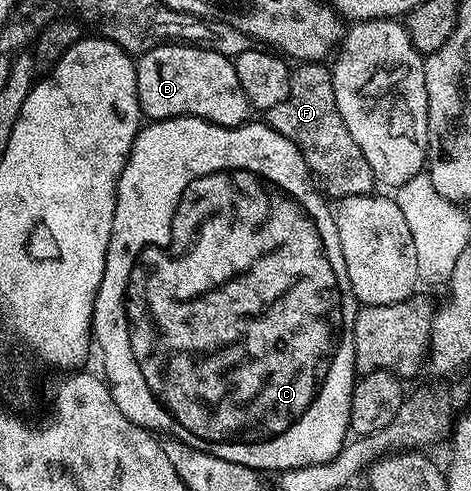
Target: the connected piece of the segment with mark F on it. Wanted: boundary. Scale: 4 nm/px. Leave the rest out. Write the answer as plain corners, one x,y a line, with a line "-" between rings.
298,64
289,78
287,99
264,110
263,121
299,147
309,165
310,174
319,182
326,198
340,199
374,192
375,178
371,163
363,159
359,143
351,139
351,131
347,131
347,123
343,123
339,115
339,107
335,103
333,70
328,64

